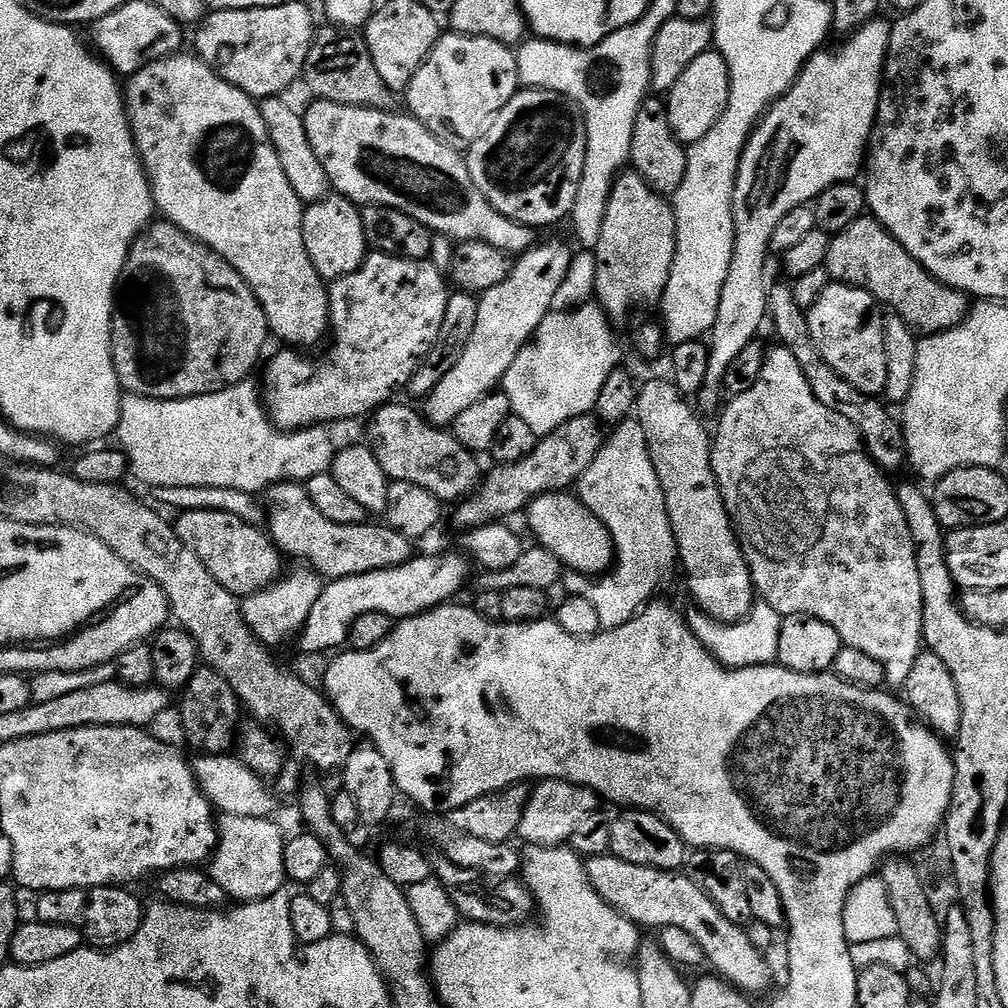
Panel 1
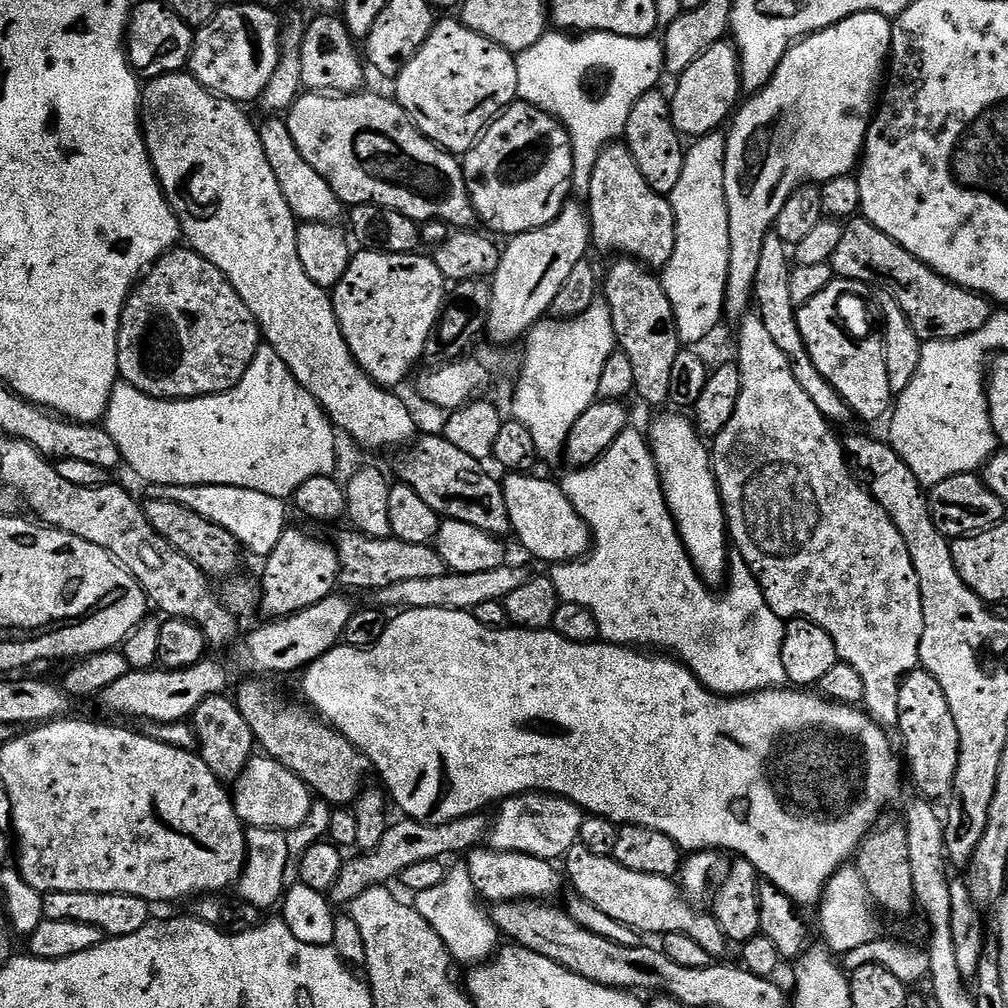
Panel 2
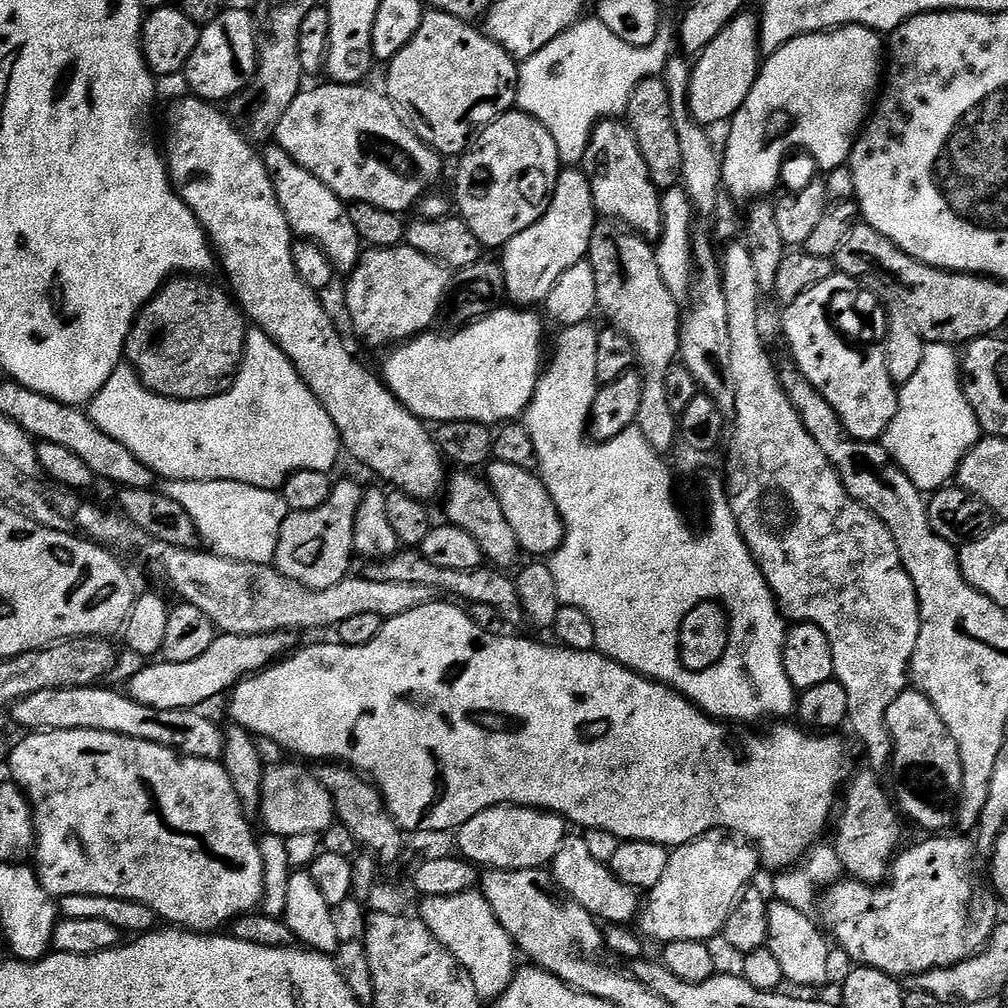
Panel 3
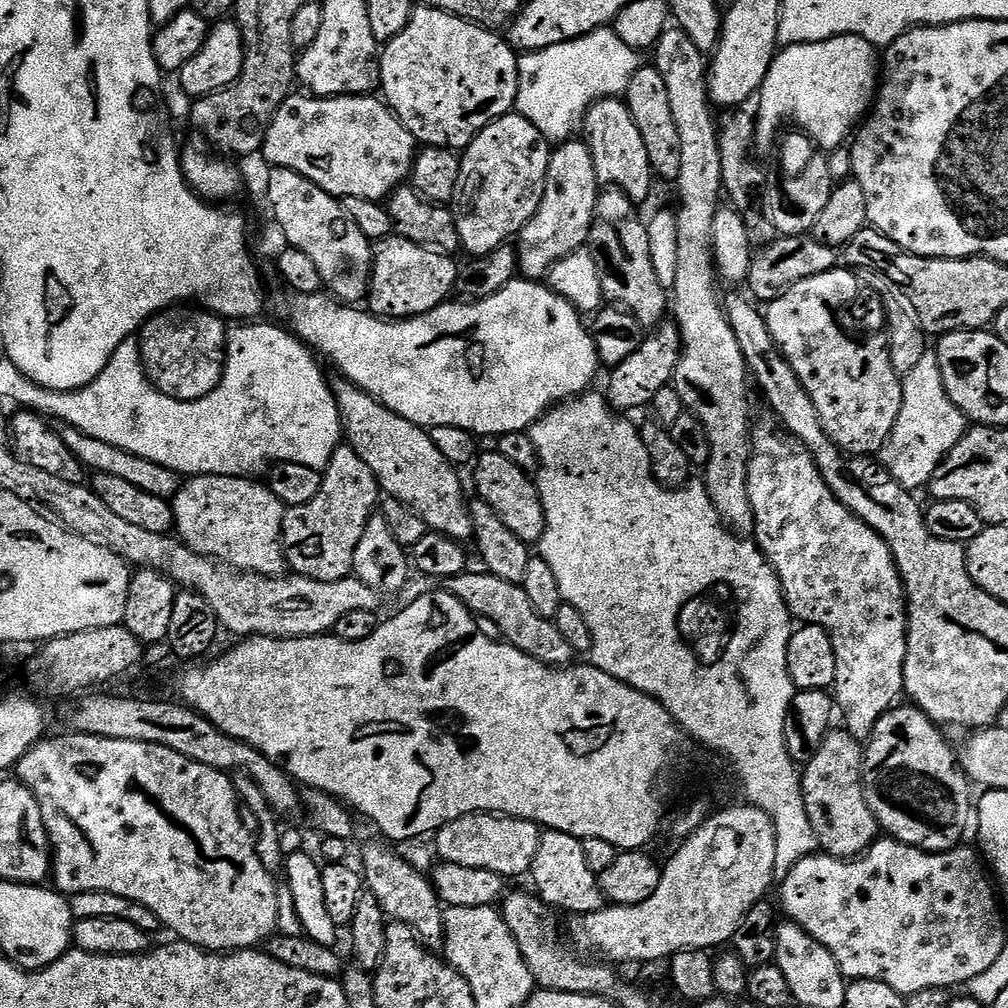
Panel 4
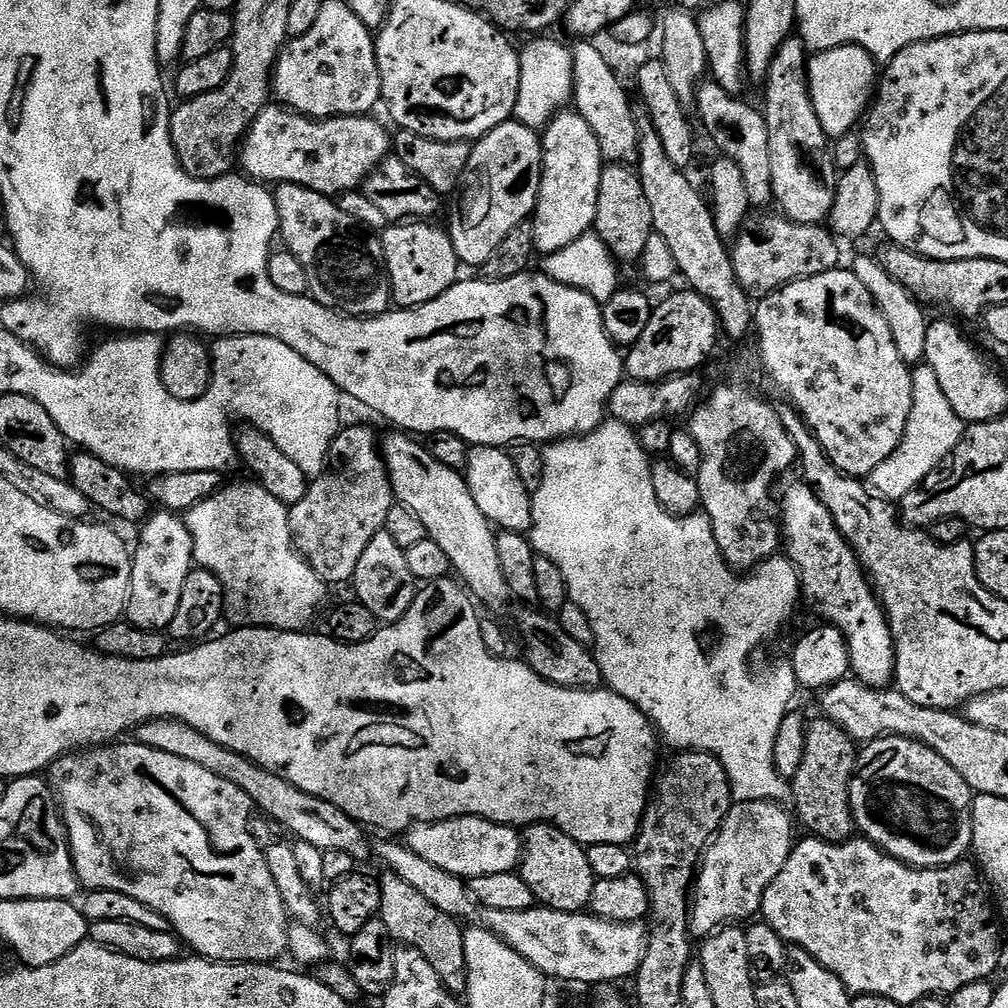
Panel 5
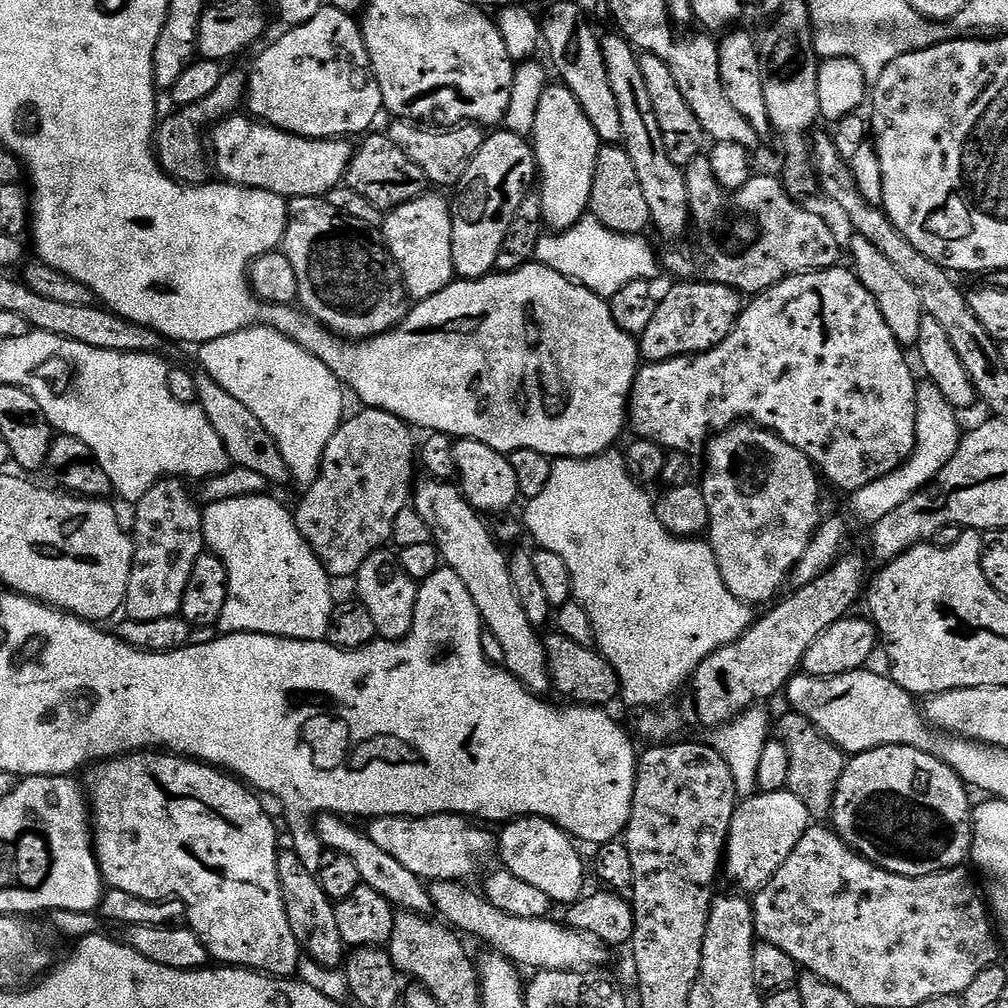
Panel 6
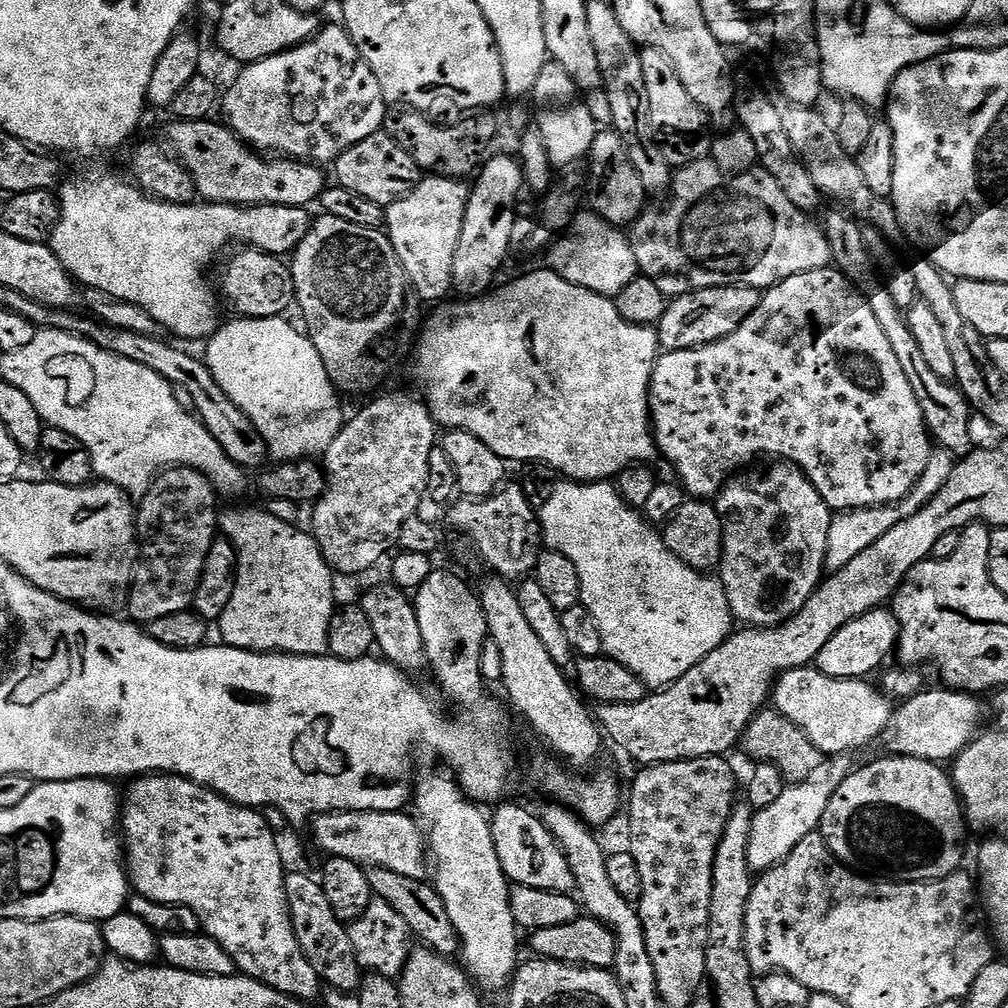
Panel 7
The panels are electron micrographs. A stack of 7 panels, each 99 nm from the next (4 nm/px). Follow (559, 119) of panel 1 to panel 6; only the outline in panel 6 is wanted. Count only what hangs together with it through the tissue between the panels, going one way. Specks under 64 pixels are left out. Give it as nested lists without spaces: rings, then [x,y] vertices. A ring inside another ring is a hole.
[[[507,130],[485,135],[482,150],[474,154],[455,189],[456,201],[453,199],[450,204],[454,270],[459,279],[481,280],[495,269],[506,229],[514,222],[518,206],[533,191],[537,180],[536,152],[525,137]]]

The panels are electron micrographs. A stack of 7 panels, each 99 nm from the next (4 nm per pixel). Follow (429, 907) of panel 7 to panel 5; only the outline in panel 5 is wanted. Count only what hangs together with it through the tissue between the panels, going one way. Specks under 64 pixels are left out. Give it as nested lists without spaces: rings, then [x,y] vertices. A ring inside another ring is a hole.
[[[145,720],[143,724],[134,729],[134,736],[141,744],[150,746],[154,750],[162,750],[166,754],[174,754],[177,758],[186,758],[186,762],[195,762],[197,766],[203,766],[205,770],[210,770],[210,774],[238,786],[238,790],[245,792],[259,811],[261,808],[270,819],[277,820],[290,835],[297,836],[295,839],[299,843],[314,846],[323,853],[330,850],[346,850],[346,854],[350,854],[357,862],[364,862],[368,852],[370,856],[370,844],[368,848],[368,840],[364,837],[363,830],[348,817],[349,813],[345,809],[334,806],[334,802],[314,798],[314,794],[306,794],[306,790],[298,790],[298,786],[291,784],[283,774],[258,766],[250,758],[206,738],[206,734],[194,730],[194,726],[186,726],[186,722],[181,720]]]

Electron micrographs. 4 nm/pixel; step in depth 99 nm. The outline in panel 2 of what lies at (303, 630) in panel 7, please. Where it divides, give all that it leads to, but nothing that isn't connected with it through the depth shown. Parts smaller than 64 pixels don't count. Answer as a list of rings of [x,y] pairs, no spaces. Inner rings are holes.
[[[161,484],[147,485],[146,494],[148,500],[165,500],[186,506],[194,510],[194,514],[202,514],[210,522],[222,526],[222,530],[230,530],[234,538],[240,543],[245,553],[253,552],[259,558],[266,558],[278,546],[282,534],[290,526],[288,520],[289,505],[278,498],[270,498],[270,494],[258,494],[258,490],[242,490],[238,486],[162,486]]]

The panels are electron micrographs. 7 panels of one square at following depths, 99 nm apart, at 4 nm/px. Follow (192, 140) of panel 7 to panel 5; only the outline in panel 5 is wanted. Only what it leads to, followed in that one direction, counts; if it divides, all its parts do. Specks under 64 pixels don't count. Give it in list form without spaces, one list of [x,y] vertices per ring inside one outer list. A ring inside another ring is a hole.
[[[269,106],[258,114],[244,137],[238,160],[242,168],[244,164],[243,171],[257,182],[268,186],[297,184],[336,198],[342,192],[359,189],[393,151],[390,132],[388,136],[387,130],[372,119],[367,115],[314,120],[280,106]]]

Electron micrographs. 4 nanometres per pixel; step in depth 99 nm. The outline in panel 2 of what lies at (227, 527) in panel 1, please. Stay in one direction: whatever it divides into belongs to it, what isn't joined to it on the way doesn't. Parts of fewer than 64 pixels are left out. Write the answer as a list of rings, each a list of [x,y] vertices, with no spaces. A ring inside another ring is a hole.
[[[148,500],[144,504],[144,513],[150,524],[158,530],[158,534],[166,538],[170,546],[186,554],[186,558],[190,558],[194,566],[202,569],[205,576],[228,578],[241,571],[242,549],[240,543],[234,538],[234,534],[230,534],[230,530],[222,530],[222,526],[202,518],[202,514],[194,514],[194,510],[186,506],[165,500]]]

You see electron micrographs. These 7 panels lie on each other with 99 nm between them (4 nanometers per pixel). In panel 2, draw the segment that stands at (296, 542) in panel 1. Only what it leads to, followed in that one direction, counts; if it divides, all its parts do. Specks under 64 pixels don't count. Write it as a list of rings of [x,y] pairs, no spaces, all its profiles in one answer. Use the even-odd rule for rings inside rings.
[[[347,530],[334,540],[340,563],[339,583],[360,592],[375,594],[394,582],[411,582],[413,578],[438,578],[446,571],[442,558],[432,544],[402,542],[392,536],[374,538],[355,530]]]

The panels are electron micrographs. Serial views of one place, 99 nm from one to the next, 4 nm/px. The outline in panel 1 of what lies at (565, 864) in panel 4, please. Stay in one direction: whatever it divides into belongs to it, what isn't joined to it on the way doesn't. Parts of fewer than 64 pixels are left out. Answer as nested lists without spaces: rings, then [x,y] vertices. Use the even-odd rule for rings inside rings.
[[[611,854],[593,856],[587,861],[587,866],[588,881],[592,883],[594,890],[598,890],[598,894],[609,906],[621,912],[633,924],[644,930],[647,928],[659,930],[670,926],[678,926],[678,930],[686,930],[686,934],[692,935],[697,940],[698,946],[702,946],[702,950],[706,950],[708,964],[711,967],[716,967],[717,969],[713,969],[723,979],[745,994],[764,992],[771,986],[772,968],[768,965],[769,957],[765,953],[759,952],[754,946],[754,942],[750,942],[747,931],[741,925],[730,922],[730,918],[726,918],[726,914],[722,914],[722,910],[718,910],[716,903],[683,871],[667,872],[661,868],[638,866],[634,862],[619,860]]]

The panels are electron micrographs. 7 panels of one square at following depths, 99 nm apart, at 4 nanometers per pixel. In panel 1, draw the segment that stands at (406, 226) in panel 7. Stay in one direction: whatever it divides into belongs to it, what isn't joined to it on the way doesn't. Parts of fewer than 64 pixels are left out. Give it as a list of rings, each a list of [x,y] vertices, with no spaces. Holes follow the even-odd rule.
[[[373,251],[365,259],[361,268],[354,274],[346,274],[341,280],[331,281],[328,288],[328,318],[330,321],[330,341],[332,349],[328,352],[326,360],[311,360],[311,355],[303,354],[298,350],[284,350],[280,352],[268,364],[268,369],[264,372],[264,384],[262,380],[262,399],[268,409],[268,416],[271,417],[273,424],[281,432],[299,432],[301,428],[314,428],[317,426],[332,426],[335,420],[356,420],[359,416],[363,418],[371,417],[376,409],[386,403],[395,401],[399,392],[403,393],[407,389],[410,378],[418,370],[418,366],[430,354],[434,342],[438,342],[438,334],[442,330],[442,314],[446,314],[446,302],[450,295],[450,284],[446,279],[445,273],[440,272],[432,265],[431,259],[427,260],[404,260],[401,256],[388,256],[385,252]]]

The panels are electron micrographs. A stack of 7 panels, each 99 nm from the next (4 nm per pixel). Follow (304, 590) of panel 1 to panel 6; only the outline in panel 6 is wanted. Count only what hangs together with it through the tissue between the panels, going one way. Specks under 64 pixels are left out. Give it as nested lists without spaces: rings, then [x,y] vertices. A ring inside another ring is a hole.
[[[364,408],[357,416],[351,416],[341,423],[334,438],[330,438],[318,478],[313,484],[307,485],[305,492],[308,493],[304,501],[294,508],[296,525],[302,538],[306,538],[322,566],[333,578],[355,577],[362,562],[391,541],[394,518],[398,518],[398,514],[409,507],[416,468],[418,472],[418,440],[412,437],[413,429],[405,420],[399,420],[381,408]]]

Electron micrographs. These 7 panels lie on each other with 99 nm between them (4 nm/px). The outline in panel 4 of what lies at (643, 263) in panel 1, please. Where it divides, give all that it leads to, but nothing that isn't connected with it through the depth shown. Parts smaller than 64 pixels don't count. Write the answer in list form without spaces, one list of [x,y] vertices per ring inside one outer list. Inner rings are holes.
[[[620,98],[597,100],[584,116],[582,132],[594,158],[596,178],[601,185],[622,190],[631,200],[643,202],[652,192],[654,173],[650,154],[646,154],[646,142],[642,142],[642,133],[627,103]]]

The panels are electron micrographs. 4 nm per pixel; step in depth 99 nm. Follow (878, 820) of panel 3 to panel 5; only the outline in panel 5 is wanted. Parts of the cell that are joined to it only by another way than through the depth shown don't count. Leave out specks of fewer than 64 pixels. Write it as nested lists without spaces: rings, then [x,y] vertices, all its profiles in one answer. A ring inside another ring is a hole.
[[[827,718],[811,721],[806,734],[806,750],[798,774],[790,781],[790,800],[796,803],[795,815],[809,828],[813,837],[831,844],[853,839],[852,811],[848,805],[848,783],[856,771],[857,741]]]

